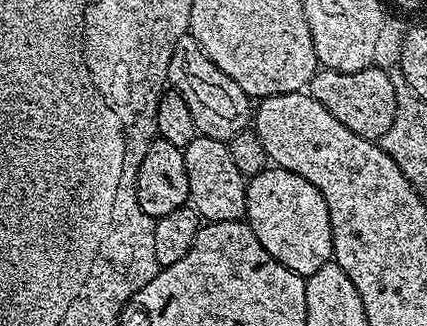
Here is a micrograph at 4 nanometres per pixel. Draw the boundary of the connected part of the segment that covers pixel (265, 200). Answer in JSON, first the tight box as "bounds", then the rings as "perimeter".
{"bounds":[246,166,332,276],"perimeter":[[[267,166],[259,175],[249,176],[246,184],[246,218],[256,241],[288,269],[300,276],[316,273],[320,265],[331,262],[332,225],[328,217],[328,205],[320,197],[320,189],[304,177],[283,167]]]}

